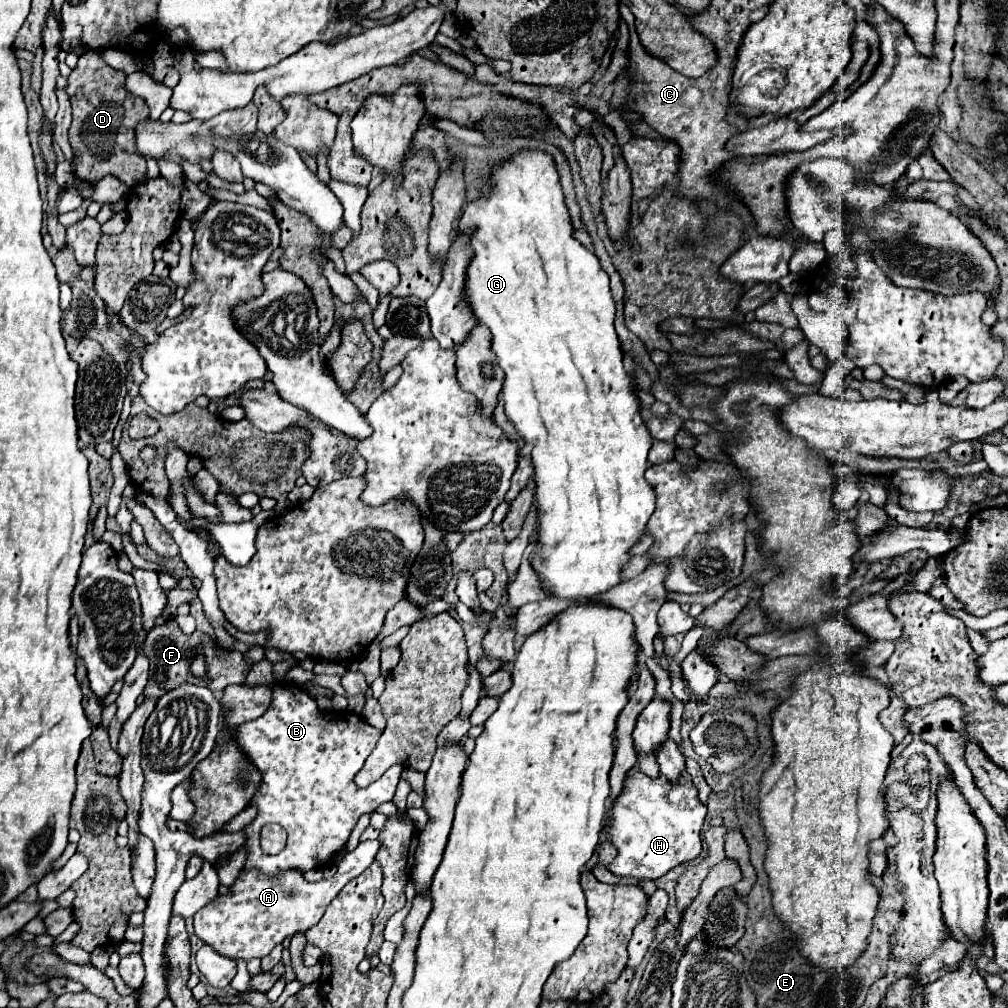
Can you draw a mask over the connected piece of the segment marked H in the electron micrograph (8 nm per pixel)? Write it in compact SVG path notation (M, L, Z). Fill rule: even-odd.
M636 769L630 773L622 795L612 807L612 819L602 829L600 841L612 841L618 849L618 857L610 865L612 873L638 881L654 881L670 869L700 857L704 851L702 827L706 823L706 807L698 801L698 791L686 771L678 785L668 785L662 775L650 779Z

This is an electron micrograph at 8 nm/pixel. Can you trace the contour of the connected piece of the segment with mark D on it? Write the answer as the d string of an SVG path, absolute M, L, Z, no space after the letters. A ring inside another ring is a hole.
M96 51L80 55L78 65L68 75L66 93L72 101L70 145L74 149L74 173L98 183L104 175L116 175L126 185L138 185L146 177L146 161L136 157L134 127L142 117L148 117L148 105L142 97L126 89L126 75L112 69Z

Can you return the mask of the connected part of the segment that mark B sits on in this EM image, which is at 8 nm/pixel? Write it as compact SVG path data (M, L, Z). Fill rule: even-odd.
M284 683L272 687L272 703L266 713L254 721L236 727L232 733L232 741L262 773L260 787L250 801L250 805L258 809L258 815L242 829L242 833L246 835L244 849L248 851L244 871L256 869L268 877L276 877L286 871L306 873L324 863L330 863L334 853L344 849L358 817L368 813L370 809L376 809L384 801L392 801L396 785L400 781L400 773L404 769L400 765L390 767L376 783L368 785L366 789L360 789L354 783L354 775L362 769L366 757L376 747L380 733L382 731L368 725L360 715L354 715L350 711L320 711L314 697L308 691L300 689L300 685ZM268 823L278 823L288 833L288 843L278 855L266 855L260 849L260 829Z

